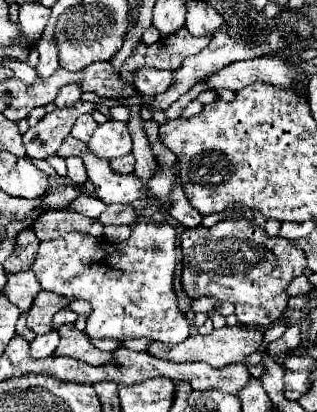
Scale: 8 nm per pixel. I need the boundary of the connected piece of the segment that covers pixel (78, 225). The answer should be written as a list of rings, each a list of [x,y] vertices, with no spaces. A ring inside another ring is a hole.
[[[63,210],[63,212],[45,212],[39,216],[35,224],[35,234],[39,240],[51,240],[53,236],[61,236],[69,230],[85,232],[91,236],[103,236],[103,224],[87,218],[75,210]]]

